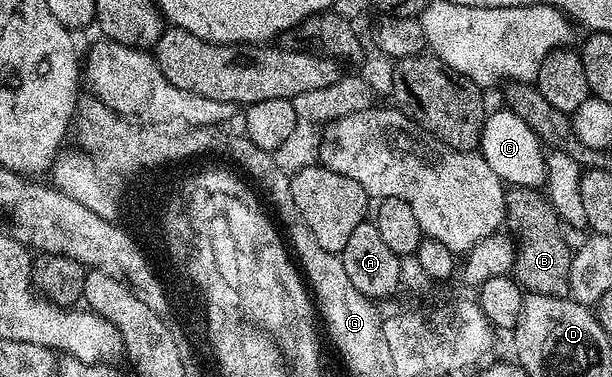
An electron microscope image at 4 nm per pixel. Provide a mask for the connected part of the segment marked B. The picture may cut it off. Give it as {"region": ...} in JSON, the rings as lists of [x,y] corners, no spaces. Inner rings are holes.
{"region":[[[517,186],[506,191],[507,217],[505,226],[517,239],[515,269],[513,277],[524,291],[541,296],[566,298],[571,293],[569,268],[571,267],[572,247],[567,247],[563,239],[564,227],[559,214],[542,189],[530,186]]]}

